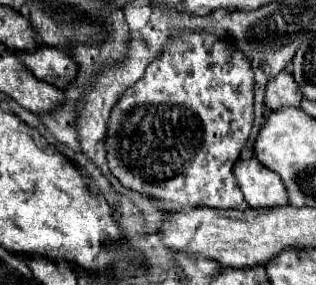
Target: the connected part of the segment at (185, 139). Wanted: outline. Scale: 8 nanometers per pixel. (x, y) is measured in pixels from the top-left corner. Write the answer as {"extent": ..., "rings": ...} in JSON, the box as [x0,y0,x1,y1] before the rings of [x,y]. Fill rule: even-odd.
{"extent":[105,33,253,207],"rings":[[[181,33],[161,59],[155,59],[145,77],[129,87],[107,119],[105,151],[113,177],[131,191],[159,197],[179,207],[217,207],[241,205],[243,193],[233,177],[233,163],[249,139],[253,125],[253,71],[249,59],[233,51],[223,39],[205,33]]]}

